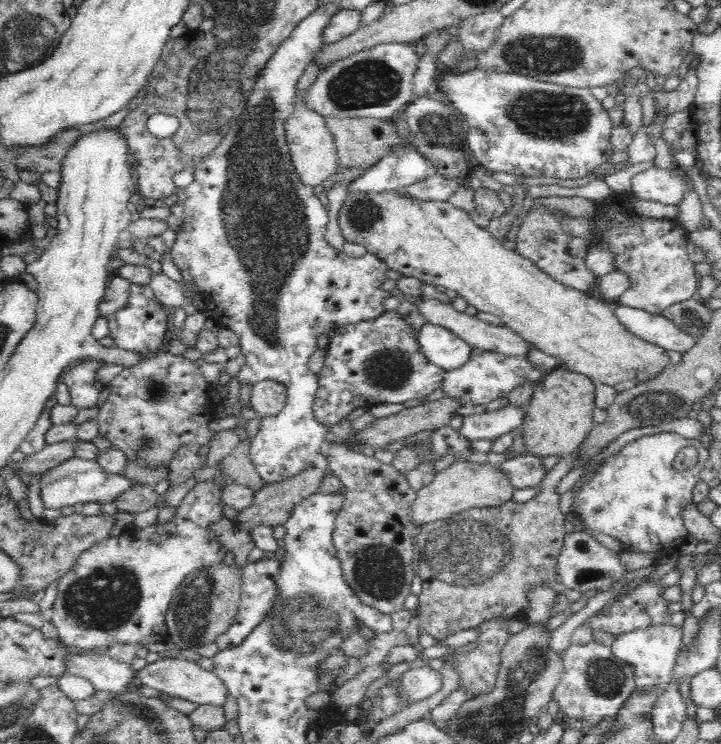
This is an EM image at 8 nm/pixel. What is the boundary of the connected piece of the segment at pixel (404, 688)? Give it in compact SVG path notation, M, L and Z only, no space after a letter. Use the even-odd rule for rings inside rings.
M429 666L410 668L400 675L398 681L401 696L411 703L428 699L443 688L443 674Z

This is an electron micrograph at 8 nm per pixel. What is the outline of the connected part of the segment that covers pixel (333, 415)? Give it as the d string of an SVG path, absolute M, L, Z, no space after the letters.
M396 309L385 311L376 320L333 329L329 333L324 365L318 372L319 387L313 404L316 420L330 428L356 408L369 410L385 402L400 404L427 397L440 389L447 371L428 361L418 334Z

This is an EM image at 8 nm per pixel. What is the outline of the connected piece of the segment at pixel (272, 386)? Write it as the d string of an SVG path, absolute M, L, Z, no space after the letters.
M261 380L252 385L250 403L259 418L274 416L286 404L286 386L276 380Z

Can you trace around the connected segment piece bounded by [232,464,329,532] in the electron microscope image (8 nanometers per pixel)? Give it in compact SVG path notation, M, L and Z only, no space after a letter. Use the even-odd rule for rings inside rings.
M312 464L290 478L285 478L280 482L265 483L264 486L254 494L252 504L250 504L248 508L238 511L236 522L232 523L234 524L233 530L250 532L251 528L257 524L283 525L284 521L288 520L289 514L296 504L306 500L311 494L320 491L320 482L324 480L327 474L329 474L329 470L316 468Z

